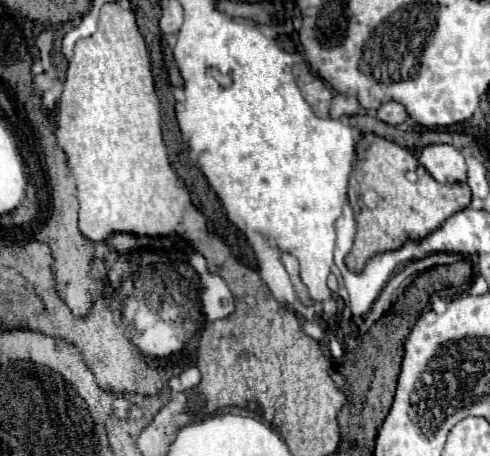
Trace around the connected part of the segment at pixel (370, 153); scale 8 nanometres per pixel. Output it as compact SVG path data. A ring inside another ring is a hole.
M364 135L356 147L356 165L350 175L350 203L354 207L358 233L354 247L346 257L346 265L354 273L362 273L366 261L376 253L400 249L406 241L422 241L428 233L438 229L452 213L470 205L470 187L464 183L438 183L418 159L404 147L378 137ZM374 191L378 195L376 207L366 207L362 195Z

